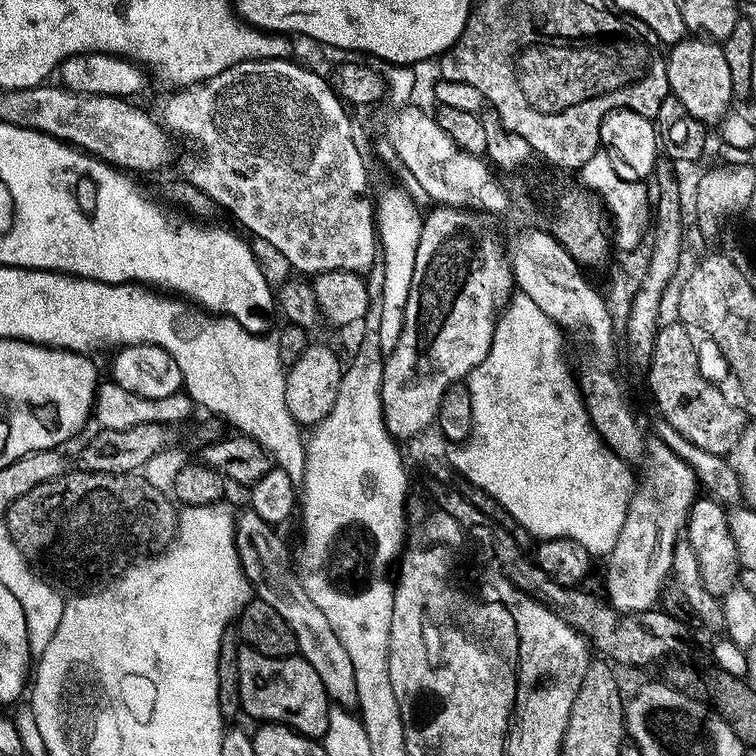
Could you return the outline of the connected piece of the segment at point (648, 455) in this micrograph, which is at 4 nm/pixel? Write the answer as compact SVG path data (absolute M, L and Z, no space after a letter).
M654 438L645 443L645 454L642 458L645 463L642 472L642 486L637 489L629 504L629 512L623 523L622 532L618 534L618 542L607 557L608 563L608 593L607 599L613 608L621 614L635 614L646 612L657 607L660 600L660 591L664 583L673 575L672 559L675 548L682 536L682 529L688 519L688 512L698 499L699 481L693 468L681 460L663 442Z

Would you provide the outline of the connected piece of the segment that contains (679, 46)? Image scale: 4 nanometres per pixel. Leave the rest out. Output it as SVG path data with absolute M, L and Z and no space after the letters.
M685 38L671 45L669 52L672 52L666 56L669 93L676 96L678 102L682 102L682 106L694 114L694 118L706 126L715 125L729 111L731 104L728 103L734 100L730 86L730 66L726 62L723 47L707 38Z

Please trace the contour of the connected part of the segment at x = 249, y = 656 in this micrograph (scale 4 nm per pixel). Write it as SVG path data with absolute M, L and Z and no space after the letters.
M240 648L238 658L241 706L243 715L253 716L256 722L271 722L293 728L295 732L310 737L317 742L323 741L330 726L333 705L328 698L322 678L299 654L291 656L263 656L253 648Z

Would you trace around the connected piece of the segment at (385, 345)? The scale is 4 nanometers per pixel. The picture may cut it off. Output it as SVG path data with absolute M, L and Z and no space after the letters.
M400 186L388 188L375 201L376 206L376 227L378 229L378 248L382 253L382 264L384 260L384 285L380 288L378 299L382 306L382 322L380 323L380 350L387 354L398 346L398 338L402 334L404 315L406 314L406 298L410 294L410 282L414 278L414 254L418 254L418 238L422 234L421 209L416 207L415 202L407 195Z

